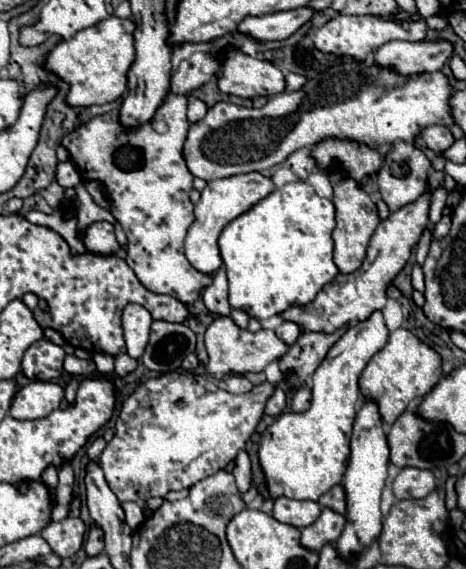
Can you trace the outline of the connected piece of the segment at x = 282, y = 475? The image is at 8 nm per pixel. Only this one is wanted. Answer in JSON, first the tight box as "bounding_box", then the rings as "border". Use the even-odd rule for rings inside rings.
{"bounding_box":[259,310,389,500],"border":[[[375,310],[363,322],[351,324],[313,372],[311,408],[301,414],[283,412],[267,428],[259,444],[259,460],[271,498],[287,496],[293,500],[317,500],[331,490],[331,486],[341,482],[349,460],[355,402],[359,400],[359,374],[371,356],[387,344],[387,338],[389,330],[381,310]]]}

